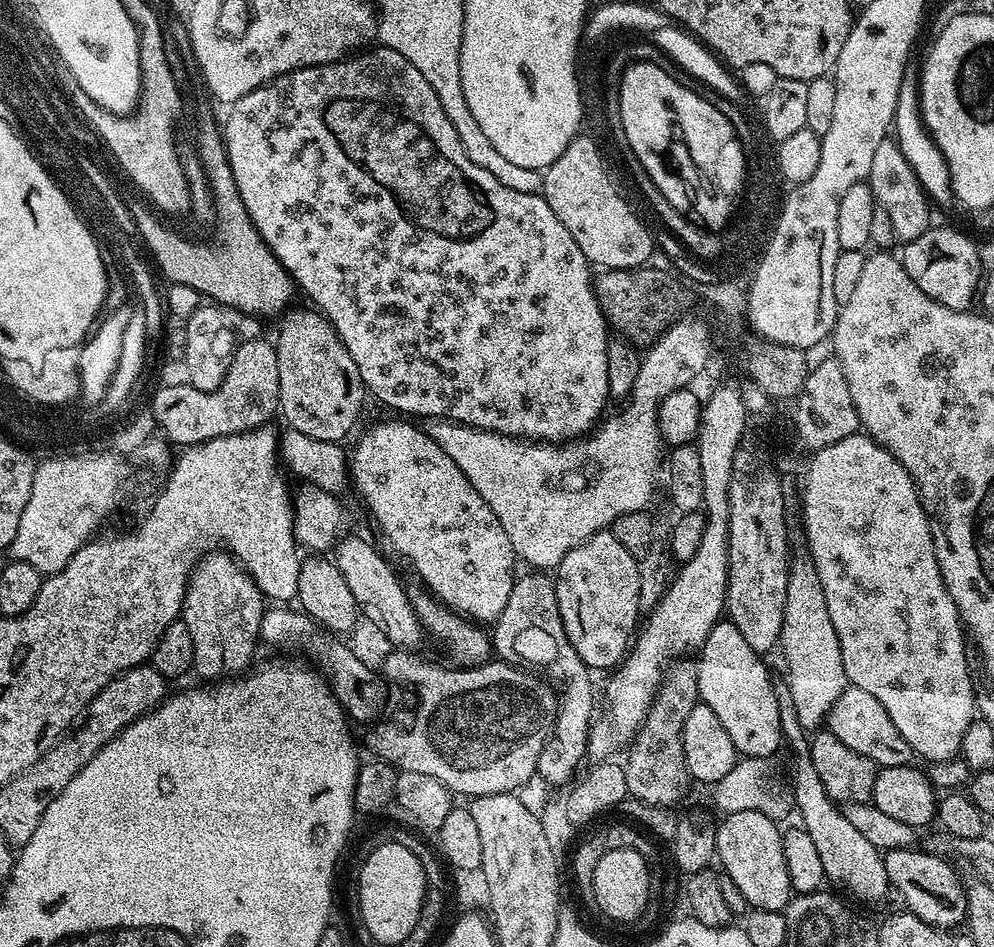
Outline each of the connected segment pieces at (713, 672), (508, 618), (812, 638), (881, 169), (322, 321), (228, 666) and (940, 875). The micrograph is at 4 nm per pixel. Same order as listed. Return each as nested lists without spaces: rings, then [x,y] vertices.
[[[721,622],[712,627],[706,642],[698,649],[698,690],[700,700],[718,714],[718,722],[722,722],[726,734],[730,734],[730,742],[734,742],[737,753],[764,762],[782,745],[778,698],[774,696],[771,674],[761,653],[754,651],[750,642],[742,638],[740,629],[741,625],[736,622]]]
[[[528,570],[525,576],[517,575],[510,590],[510,598],[500,617],[494,621],[493,628],[496,629],[491,629],[490,639],[495,655],[506,661],[507,664],[527,666],[529,669],[543,674],[558,693],[556,721],[546,746],[542,746],[542,754],[538,754],[536,775],[542,777],[550,786],[564,784],[579,770],[580,763],[588,756],[588,737],[591,736],[594,727],[594,716],[592,720],[593,673],[582,662],[582,658],[578,658],[578,650],[574,650],[574,646],[570,646],[570,638],[566,638],[566,630],[562,626],[562,614],[558,614],[555,579],[544,570]]]
[[[801,554],[797,560],[793,559],[787,578],[788,593],[779,647],[785,654],[787,679],[798,722],[805,730],[816,730],[827,721],[828,712],[843,694],[848,679],[842,666],[838,634],[834,634],[834,622],[830,620],[830,610],[826,610],[826,598],[822,594],[811,556]]]
[[[884,139],[878,150],[874,150],[874,163],[870,166],[866,183],[872,187],[876,207],[886,210],[886,215],[890,217],[890,226],[894,226],[897,241],[907,242],[926,234],[933,223],[932,216],[928,213],[930,200],[895,139]]]
[[[289,307],[279,317],[280,329],[274,335],[276,353],[278,354],[278,378],[280,379],[279,415],[284,415],[284,424],[298,430],[302,434],[310,434],[310,438],[318,438],[326,442],[343,441],[343,436],[356,424],[360,411],[364,408],[366,389],[362,382],[362,374],[358,374],[358,366],[354,366],[354,358],[350,358],[350,350],[336,333],[336,328],[328,317],[315,307]]]
[[[231,552],[203,553],[192,566],[184,604],[180,607],[180,619],[186,630],[190,630],[194,642],[192,672],[200,675],[204,682],[219,682],[243,673],[253,663],[265,611],[264,593]]]
[[[916,846],[889,848],[883,853],[891,887],[902,894],[904,908],[926,923],[949,930],[963,925],[968,915],[965,881],[960,881],[959,874],[948,865],[951,863],[945,857],[935,856],[927,850],[919,852],[918,849]]]

